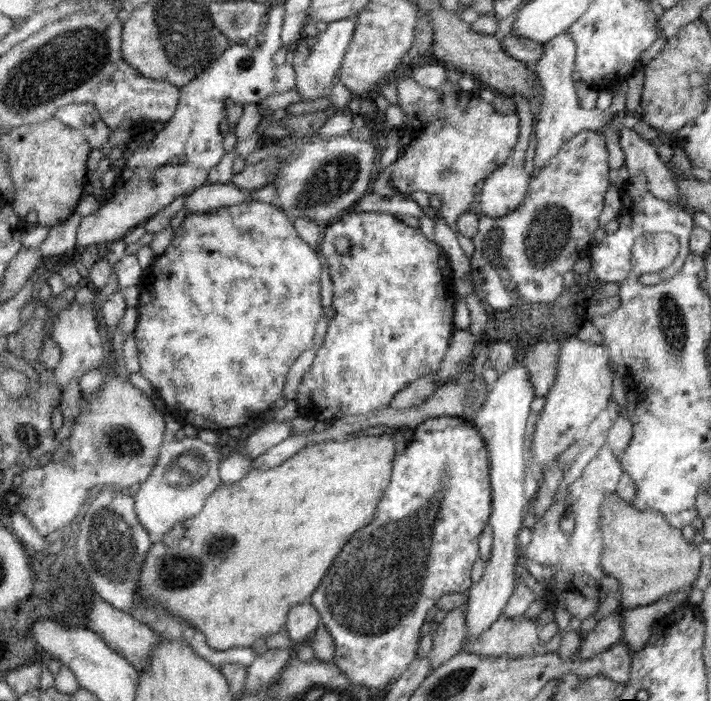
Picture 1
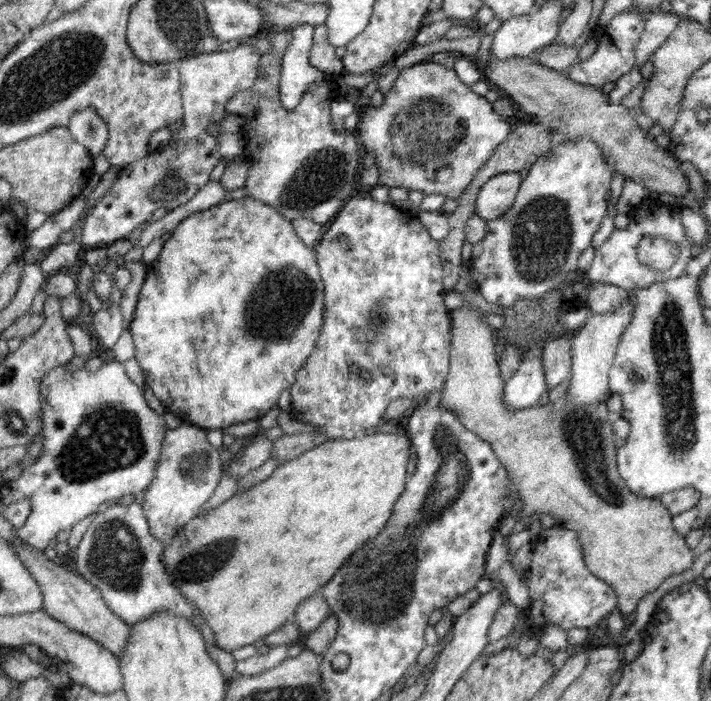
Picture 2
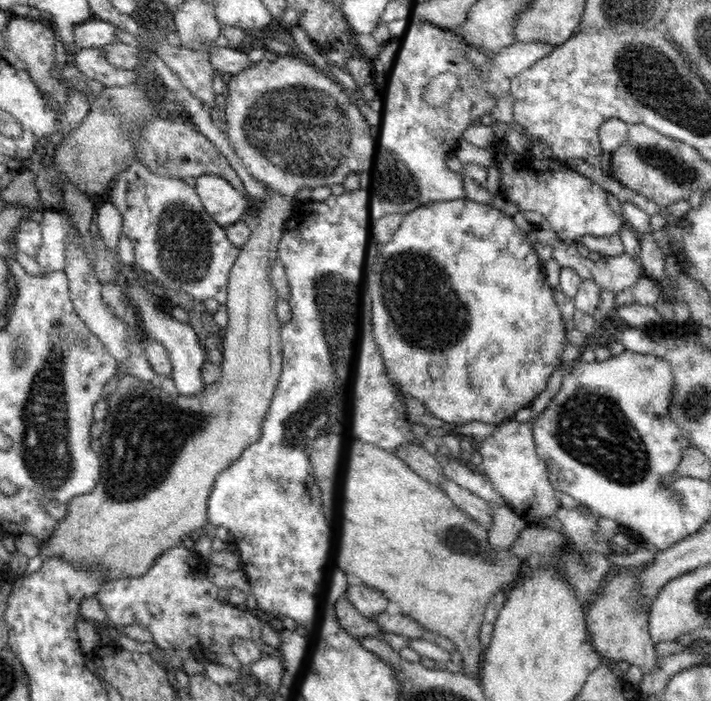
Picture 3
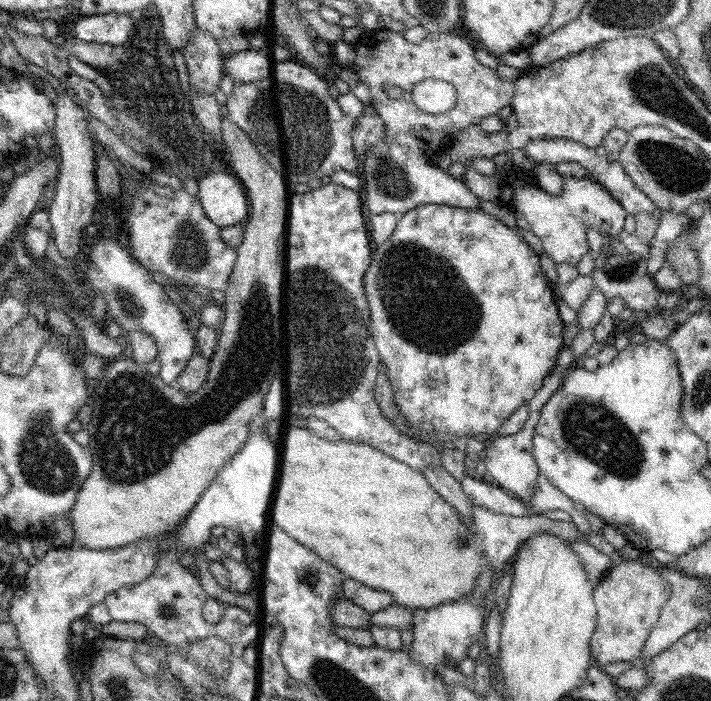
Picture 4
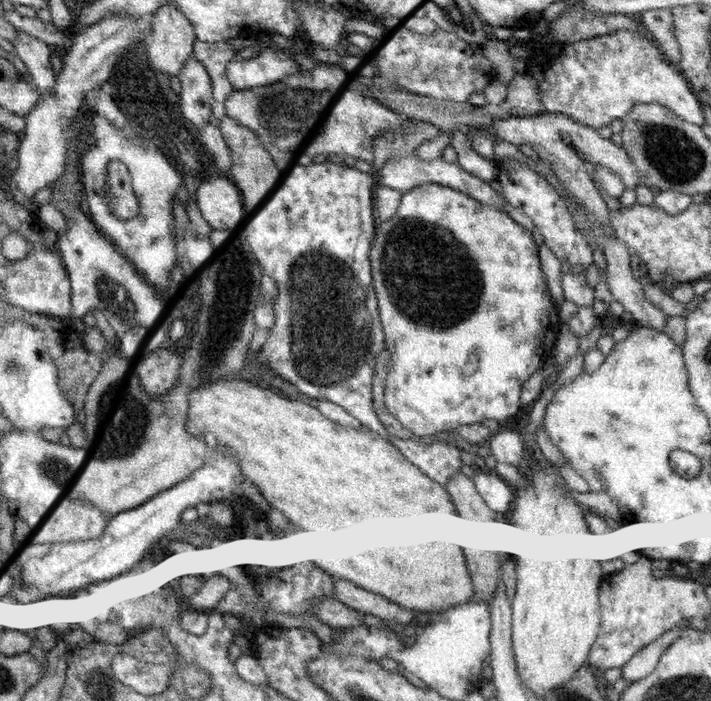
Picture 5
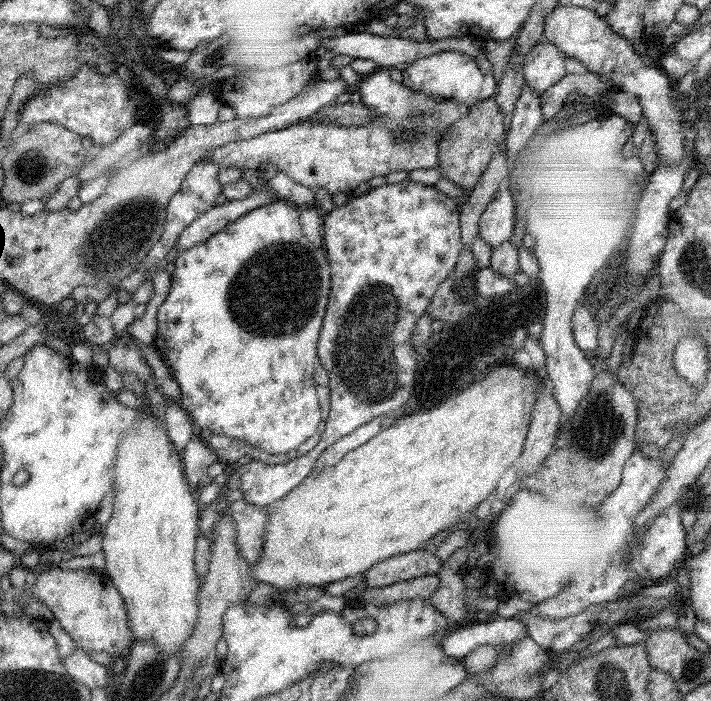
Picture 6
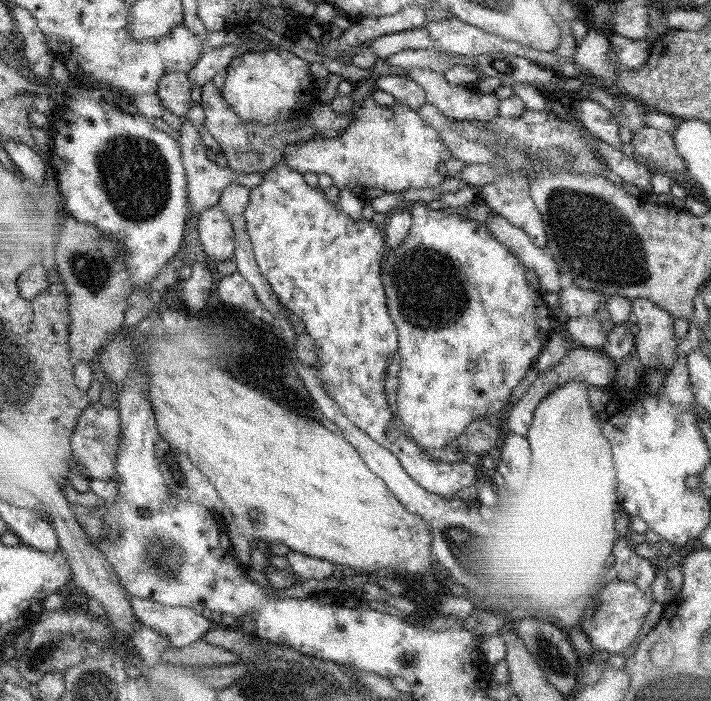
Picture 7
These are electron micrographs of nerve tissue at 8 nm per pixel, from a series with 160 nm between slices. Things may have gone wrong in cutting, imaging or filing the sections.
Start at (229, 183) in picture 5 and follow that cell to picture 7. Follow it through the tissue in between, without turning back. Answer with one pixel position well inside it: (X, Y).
(217, 235)

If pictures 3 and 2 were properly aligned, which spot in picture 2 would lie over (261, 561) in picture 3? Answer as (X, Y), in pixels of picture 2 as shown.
(470, 557)

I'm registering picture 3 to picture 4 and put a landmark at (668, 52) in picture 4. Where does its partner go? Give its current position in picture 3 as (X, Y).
(668, 51)

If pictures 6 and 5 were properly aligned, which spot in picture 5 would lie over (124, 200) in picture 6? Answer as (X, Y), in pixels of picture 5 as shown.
(579, 184)

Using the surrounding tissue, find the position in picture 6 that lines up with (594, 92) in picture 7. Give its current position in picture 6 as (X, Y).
(116, 92)

